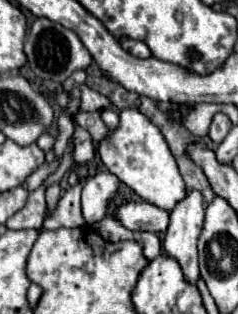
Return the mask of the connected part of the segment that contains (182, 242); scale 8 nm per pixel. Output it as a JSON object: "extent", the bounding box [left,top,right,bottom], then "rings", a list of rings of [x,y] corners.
{"extent":[163,189,205,283],"rings":[[[187,189],[185,197],[171,211],[171,223],[163,241],[165,251],[179,261],[187,281],[195,283],[199,277],[197,267],[197,237],[203,227],[205,205],[197,189]]]}

